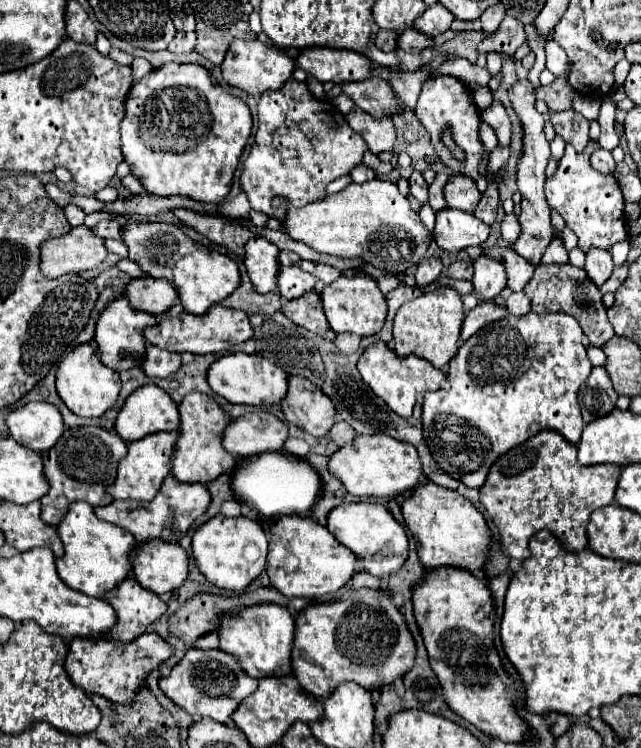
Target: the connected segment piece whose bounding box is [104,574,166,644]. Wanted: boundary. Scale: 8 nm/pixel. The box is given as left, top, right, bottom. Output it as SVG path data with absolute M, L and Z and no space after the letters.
M128 574L114 590L106 592L104 600L114 606L118 618L110 636L122 644L144 634L166 612L166 604L158 598L158 594L134 582L132 574Z

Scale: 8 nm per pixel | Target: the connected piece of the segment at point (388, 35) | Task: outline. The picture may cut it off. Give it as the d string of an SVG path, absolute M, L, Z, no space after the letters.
M380 30L374 44L376 44L382 52L392 52L392 50L396 50L396 38L398 38L396 32L392 32L392 30Z

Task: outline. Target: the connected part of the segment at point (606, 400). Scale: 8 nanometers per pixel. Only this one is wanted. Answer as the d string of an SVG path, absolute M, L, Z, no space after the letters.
M602 366L592 368L592 374L584 382L584 386L578 392L578 400L582 406L584 422L592 422L598 416L606 416L610 410L614 410L618 394L612 388L612 382Z

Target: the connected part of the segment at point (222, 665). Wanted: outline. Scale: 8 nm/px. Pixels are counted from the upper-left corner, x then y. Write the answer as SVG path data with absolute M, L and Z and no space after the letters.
M190 648L186 656L172 668L168 676L160 678L160 690L182 710L198 718L212 718L220 724L230 722L230 716L240 706L240 702L252 694L258 686L256 678L250 678L242 668L238 658L232 658L220 650L200 650Z

